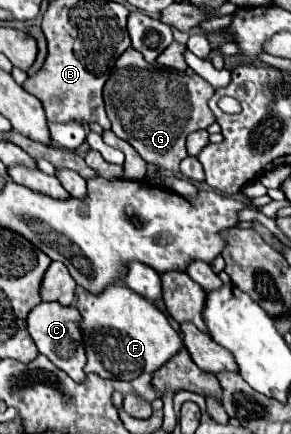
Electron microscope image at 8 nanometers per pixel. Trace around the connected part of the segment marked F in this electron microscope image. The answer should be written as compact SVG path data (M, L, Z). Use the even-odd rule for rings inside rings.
M110 284L102 290L102 294L80 290L76 298L76 308L82 316L80 330L88 358L84 366L86 374L130 382L138 374L156 372L182 348L182 338L170 326L168 318L150 300L126 290L122 284Z

